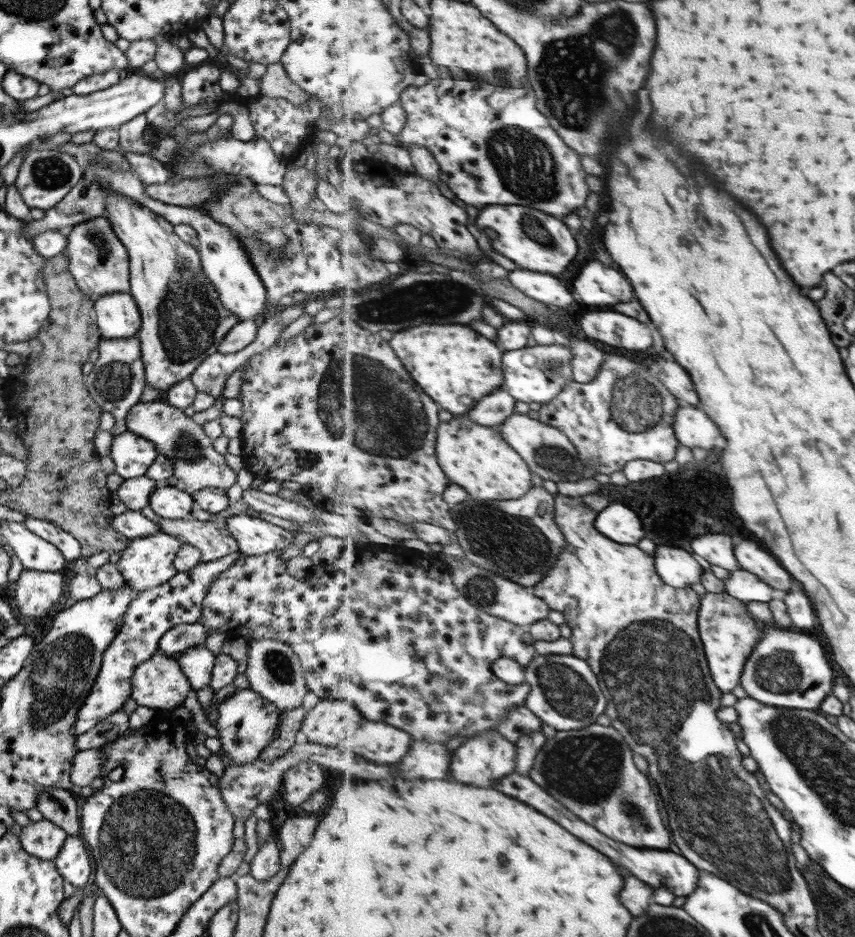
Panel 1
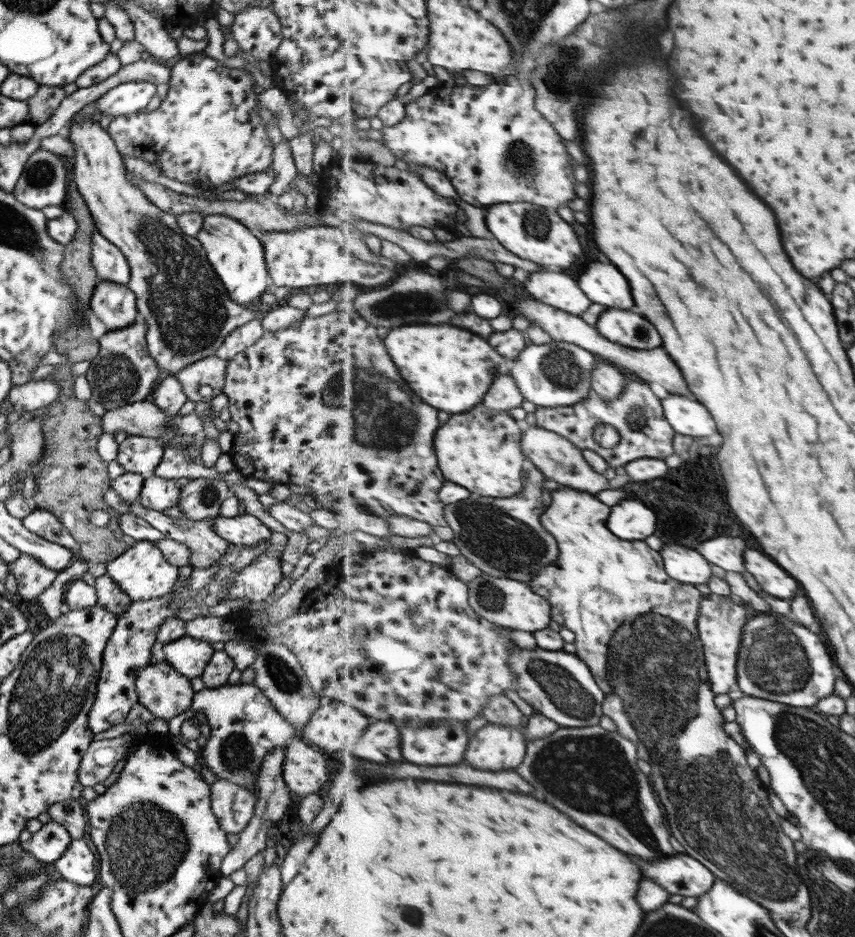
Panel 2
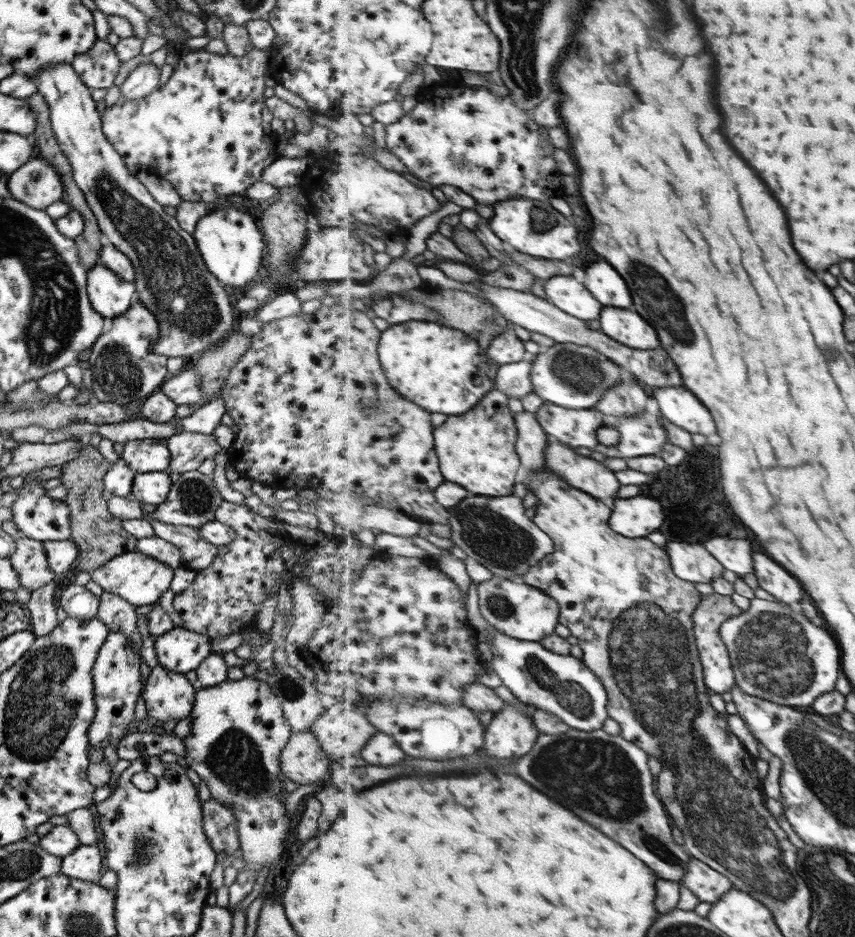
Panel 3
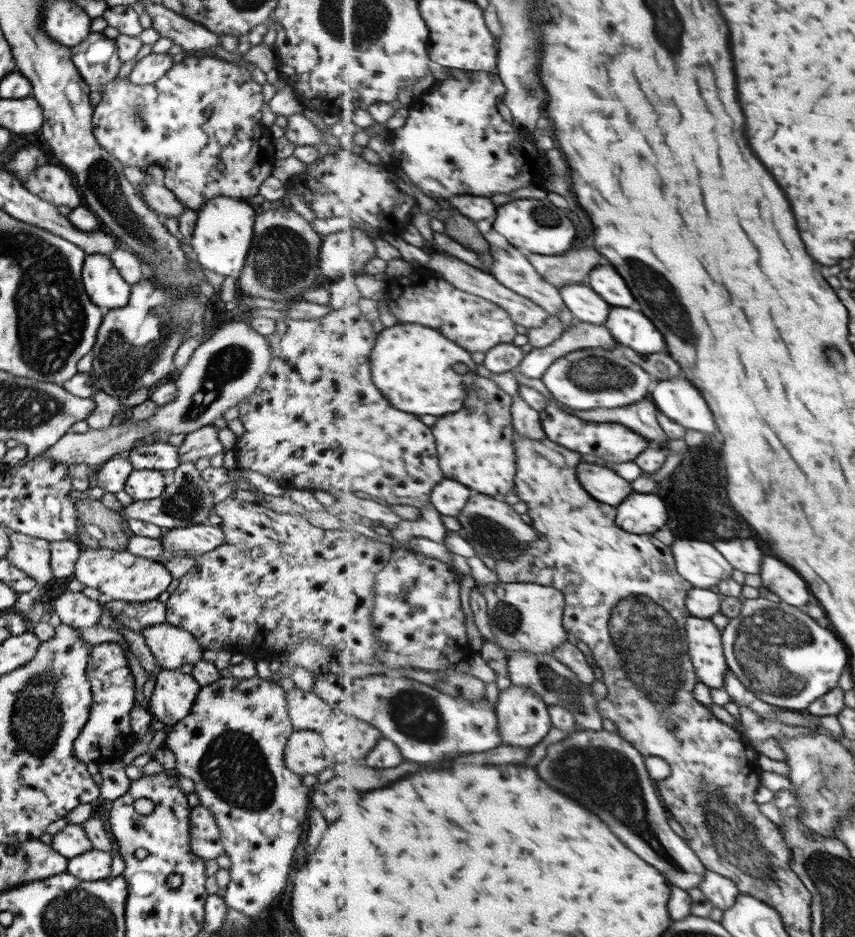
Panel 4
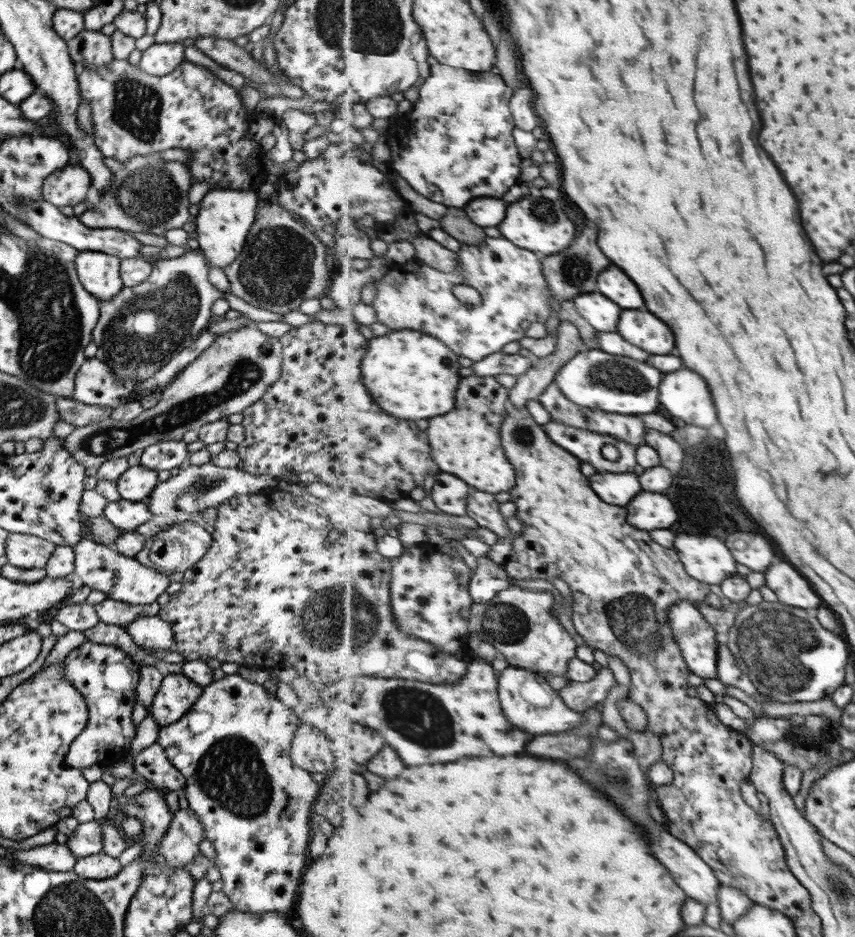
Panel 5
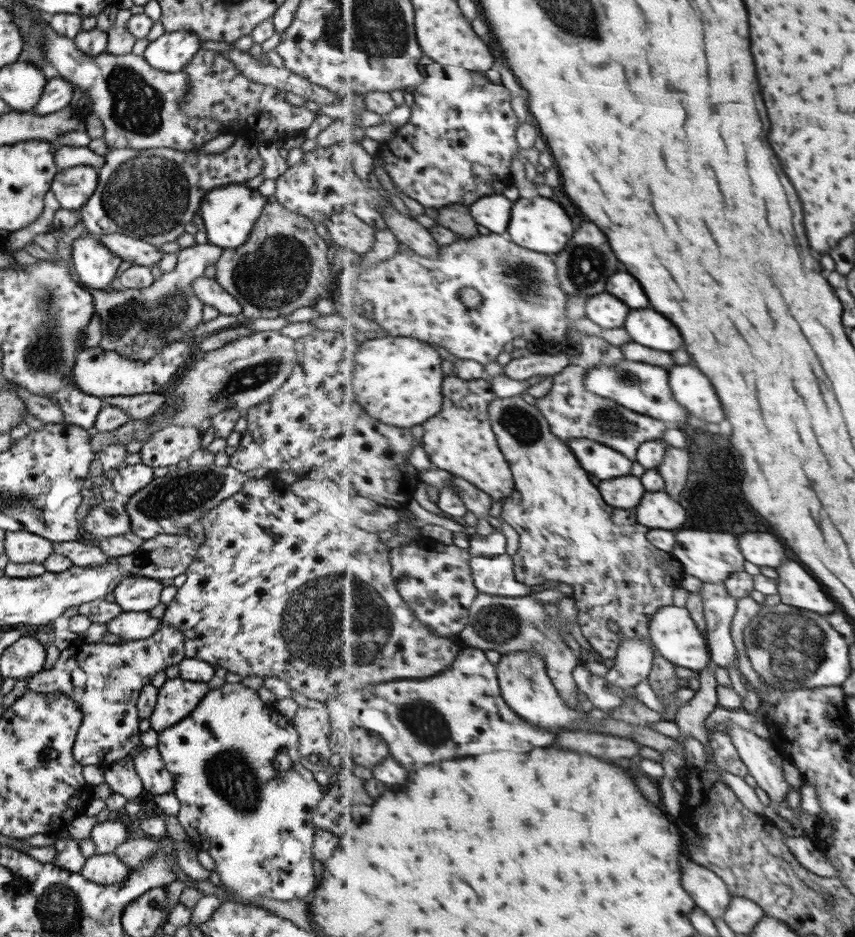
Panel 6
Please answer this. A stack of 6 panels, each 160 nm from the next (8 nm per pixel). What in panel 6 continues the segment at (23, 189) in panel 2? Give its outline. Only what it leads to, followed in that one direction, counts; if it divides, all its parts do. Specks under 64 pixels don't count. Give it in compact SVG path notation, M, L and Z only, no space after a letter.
M81 164L57 171L50 182L50 189L60 208L78 211L93 194L96 182L97 171Z

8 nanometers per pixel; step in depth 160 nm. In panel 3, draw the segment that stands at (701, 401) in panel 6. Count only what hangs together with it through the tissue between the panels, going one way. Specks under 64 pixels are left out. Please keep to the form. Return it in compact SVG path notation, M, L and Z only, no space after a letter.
M685 386L658 387L654 398L658 401L663 418L687 432L704 436L717 432L709 408Z

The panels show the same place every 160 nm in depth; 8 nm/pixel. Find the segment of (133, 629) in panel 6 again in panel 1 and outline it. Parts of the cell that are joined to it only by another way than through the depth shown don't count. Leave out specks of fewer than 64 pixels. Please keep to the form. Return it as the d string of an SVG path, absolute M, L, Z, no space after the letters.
M204 645L185 649L174 658L182 668L191 690L196 691L209 684L215 656Z

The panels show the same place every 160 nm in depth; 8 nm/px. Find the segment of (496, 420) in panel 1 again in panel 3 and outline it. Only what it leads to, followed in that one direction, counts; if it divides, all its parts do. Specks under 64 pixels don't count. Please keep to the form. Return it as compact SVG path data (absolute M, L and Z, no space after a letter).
M527 353L521 362L501 366L496 378L496 388L509 397L523 400L522 396L534 391L531 371L537 357L536 354Z

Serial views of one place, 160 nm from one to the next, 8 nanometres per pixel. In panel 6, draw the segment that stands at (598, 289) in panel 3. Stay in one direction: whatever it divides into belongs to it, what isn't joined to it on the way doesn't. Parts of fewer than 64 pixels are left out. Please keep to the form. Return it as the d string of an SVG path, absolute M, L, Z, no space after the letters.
M617 272L609 278L606 291L614 294L632 309L649 308L649 298L641 282L629 272Z

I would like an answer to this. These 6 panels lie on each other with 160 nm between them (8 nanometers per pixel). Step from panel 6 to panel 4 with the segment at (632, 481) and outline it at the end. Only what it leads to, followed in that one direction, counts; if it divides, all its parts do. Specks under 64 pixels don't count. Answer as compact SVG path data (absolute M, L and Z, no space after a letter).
M583 462L579 466L579 480L593 498L599 498L601 502L613 506L619 506L633 492L631 482L621 478L615 470L597 464Z

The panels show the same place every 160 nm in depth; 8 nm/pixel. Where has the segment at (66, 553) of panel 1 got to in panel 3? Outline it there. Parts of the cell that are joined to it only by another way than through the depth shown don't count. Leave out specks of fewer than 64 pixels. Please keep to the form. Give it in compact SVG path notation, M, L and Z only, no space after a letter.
M41 480L37 482L25 482L15 491L17 496L9 508L11 511L11 522L15 524L17 532L31 540L43 543L46 541L70 541L71 526L69 512L63 501L53 500L47 494L47 489L41 488Z

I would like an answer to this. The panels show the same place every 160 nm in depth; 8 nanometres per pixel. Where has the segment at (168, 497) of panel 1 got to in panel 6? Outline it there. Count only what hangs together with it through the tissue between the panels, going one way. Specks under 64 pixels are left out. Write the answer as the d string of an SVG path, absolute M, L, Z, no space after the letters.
M136 463L117 469L111 476L111 485L115 493L129 498L145 488L153 478L153 469L145 464Z

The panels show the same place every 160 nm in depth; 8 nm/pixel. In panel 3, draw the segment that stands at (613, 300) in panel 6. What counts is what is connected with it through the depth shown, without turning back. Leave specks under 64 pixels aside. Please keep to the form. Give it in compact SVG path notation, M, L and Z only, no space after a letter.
M558 275L547 280L544 290L555 306L581 320L599 319L605 307L584 283L571 275Z

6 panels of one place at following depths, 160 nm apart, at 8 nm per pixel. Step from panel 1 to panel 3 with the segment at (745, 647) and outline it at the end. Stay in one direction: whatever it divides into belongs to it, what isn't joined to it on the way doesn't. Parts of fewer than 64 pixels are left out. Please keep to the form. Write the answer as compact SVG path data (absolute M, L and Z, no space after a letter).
M715 592L712 596L706 596L694 613L694 633L701 654L704 679L708 688L720 695L723 692L730 692L738 684L730 650L727 648L726 641L722 638L721 629L724 622L735 616L739 616L739 612L731 608L730 602L726 597L718 596Z

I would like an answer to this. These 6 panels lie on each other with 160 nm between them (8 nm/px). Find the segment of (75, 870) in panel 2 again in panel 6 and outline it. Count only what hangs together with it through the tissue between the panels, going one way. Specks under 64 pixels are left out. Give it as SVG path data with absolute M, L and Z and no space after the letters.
M113 853L91 855L85 859L80 870L83 878L101 886L123 882L129 873L130 868L125 866Z

